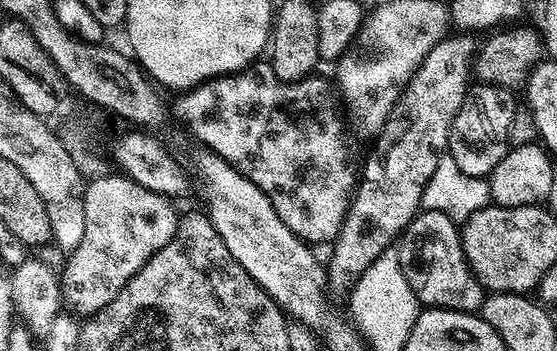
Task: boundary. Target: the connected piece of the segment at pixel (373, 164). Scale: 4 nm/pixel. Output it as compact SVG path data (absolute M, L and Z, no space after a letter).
M446 35L444 40L434 46L431 54L423 58L419 70L409 79L401 97L397 99L396 106L390 110L388 122L375 137L374 144L377 145L374 146L373 153L365 160L365 181L362 184L360 181L356 185L349 201L349 212L345 215L345 221L341 223L341 232L331 244L333 250L325 266L327 286L330 291L332 289L335 292L346 293L379 255L390 251L391 245L398 239L399 234L404 232L405 227L413 221L421 208L423 190L431 174L435 174L435 166L439 166L439 158L446 155L453 119L459 106L463 106L463 98L471 87L473 61L479 49L478 41L473 41L475 39L472 35L453 35Z

